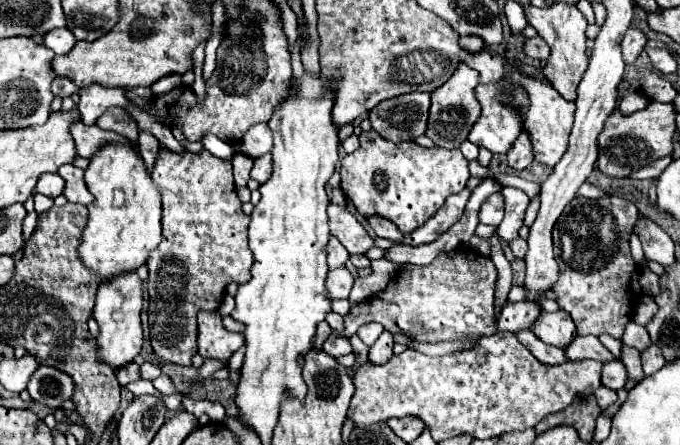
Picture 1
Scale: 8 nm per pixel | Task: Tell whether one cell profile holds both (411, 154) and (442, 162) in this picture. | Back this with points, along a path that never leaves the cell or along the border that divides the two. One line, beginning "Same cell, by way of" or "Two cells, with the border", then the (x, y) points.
Same cell, by way of (429, 162)

